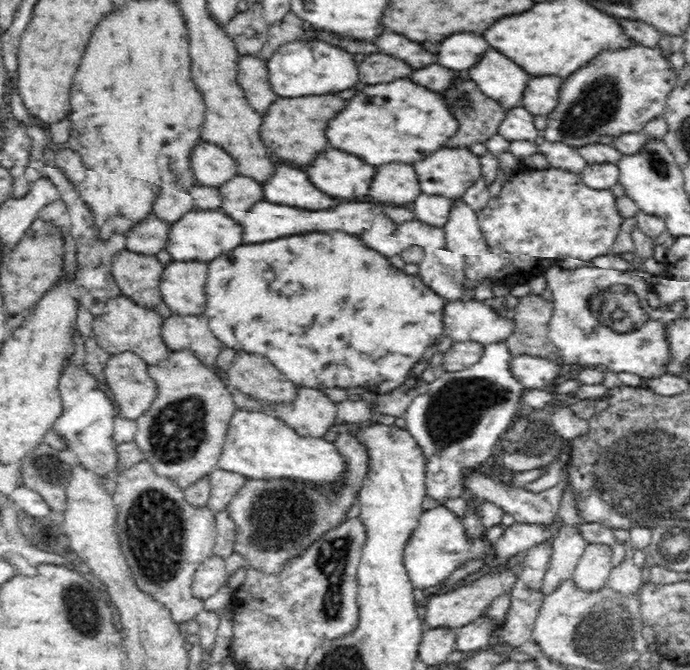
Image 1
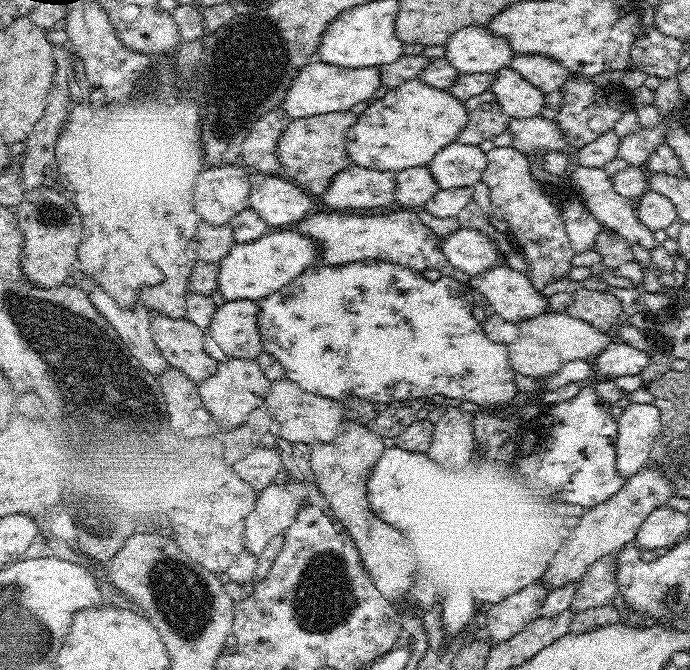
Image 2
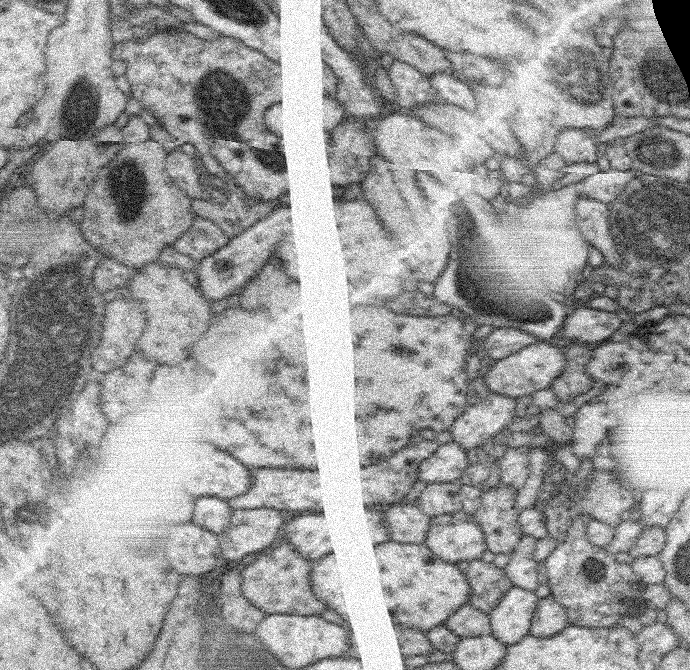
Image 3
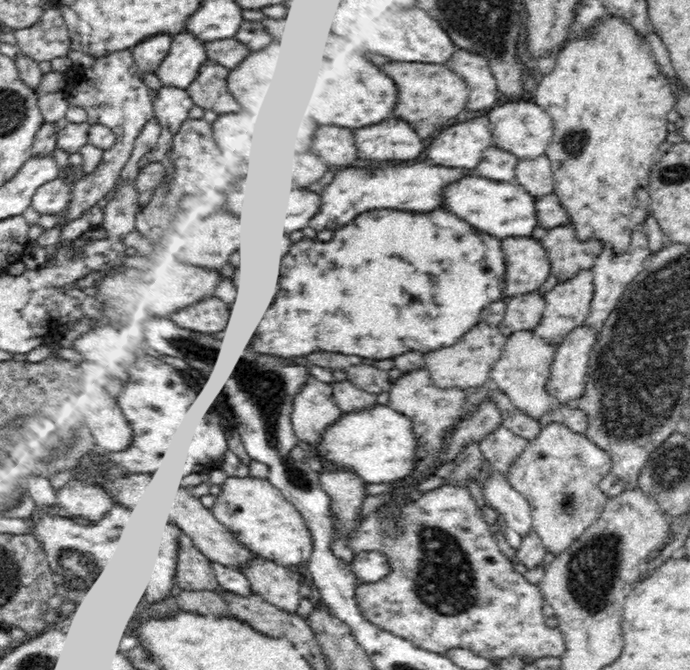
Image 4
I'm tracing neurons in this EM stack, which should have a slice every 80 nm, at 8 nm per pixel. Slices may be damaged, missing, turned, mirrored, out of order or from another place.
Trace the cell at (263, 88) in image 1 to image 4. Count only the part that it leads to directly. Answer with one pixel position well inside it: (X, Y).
(482, 87)

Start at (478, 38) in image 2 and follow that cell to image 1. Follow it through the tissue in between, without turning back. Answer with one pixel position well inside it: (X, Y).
(459, 51)

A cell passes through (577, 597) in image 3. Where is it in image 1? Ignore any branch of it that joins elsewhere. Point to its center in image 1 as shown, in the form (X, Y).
(617, 93)

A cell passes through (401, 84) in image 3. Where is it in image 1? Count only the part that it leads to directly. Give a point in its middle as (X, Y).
(435, 644)

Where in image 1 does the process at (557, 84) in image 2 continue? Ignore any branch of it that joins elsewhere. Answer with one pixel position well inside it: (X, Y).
(542, 95)

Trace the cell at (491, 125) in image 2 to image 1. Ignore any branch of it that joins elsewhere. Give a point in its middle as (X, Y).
(478, 116)

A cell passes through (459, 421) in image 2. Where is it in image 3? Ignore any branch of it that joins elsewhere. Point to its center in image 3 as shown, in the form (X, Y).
(390, 188)

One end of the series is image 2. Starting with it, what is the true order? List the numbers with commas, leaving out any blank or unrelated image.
2, 4, 3, 1

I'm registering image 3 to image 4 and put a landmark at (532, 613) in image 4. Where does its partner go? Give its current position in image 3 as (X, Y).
(132, 77)

